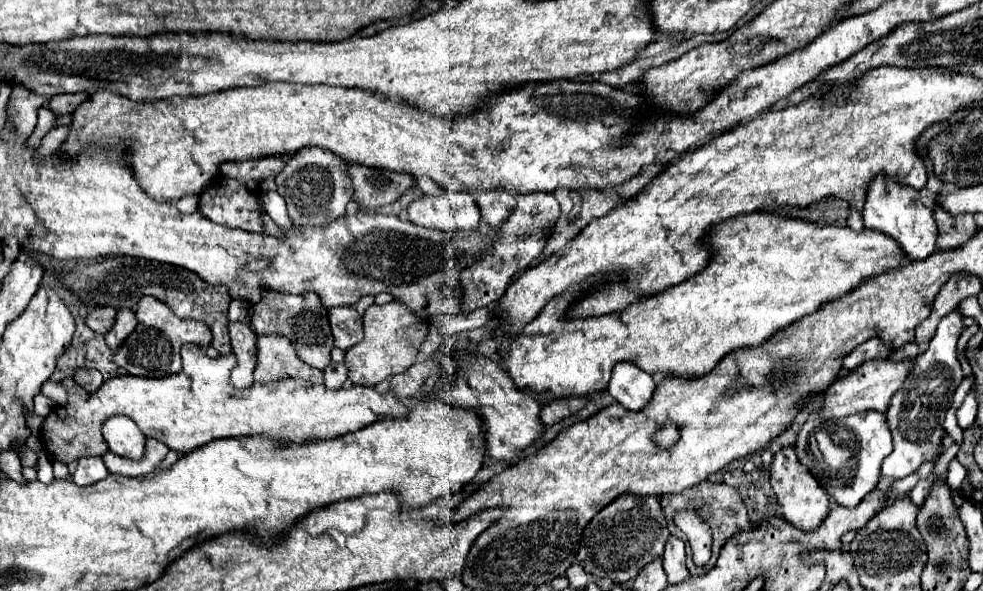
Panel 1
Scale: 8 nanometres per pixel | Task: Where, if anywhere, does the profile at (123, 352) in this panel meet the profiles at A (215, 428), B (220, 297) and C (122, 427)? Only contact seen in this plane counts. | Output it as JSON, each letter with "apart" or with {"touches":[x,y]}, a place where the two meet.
{"A":{"touches":[164,376]},"B":{"touches":[177,315]},"C":"apart"}

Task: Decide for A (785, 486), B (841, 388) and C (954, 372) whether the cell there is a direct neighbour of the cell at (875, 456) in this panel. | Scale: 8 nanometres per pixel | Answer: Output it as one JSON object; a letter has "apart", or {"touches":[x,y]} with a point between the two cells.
{"A":{"touches":[826,491]},"B":{"touches":[853,414]},"C":{"touches":[889,453]}}

